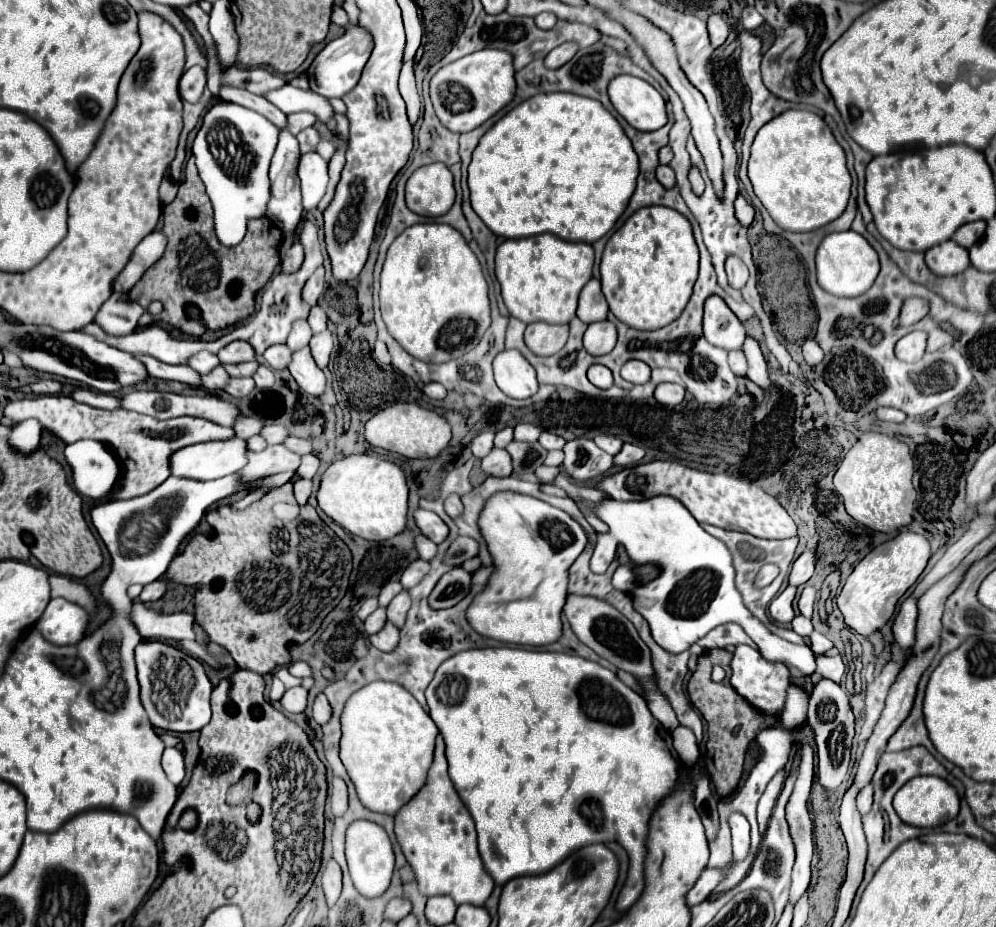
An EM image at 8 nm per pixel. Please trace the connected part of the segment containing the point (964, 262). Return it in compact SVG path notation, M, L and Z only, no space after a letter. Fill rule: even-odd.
M946 240L926 250L926 264L938 276L960 274L962 270L966 270L966 266L970 266L968 250L958 246L954 240Z

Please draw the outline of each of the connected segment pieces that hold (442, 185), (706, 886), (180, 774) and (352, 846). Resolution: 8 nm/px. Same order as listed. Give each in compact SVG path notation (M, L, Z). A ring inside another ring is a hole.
M430 164L416 170L406 184L406 204L422 216L442 216L454 204L454 178L448 166Z
M704 870L700 874L700 878L696 880L696 884L688 890L686 894L686 904L688 906L694 906L694 904L700 904L704 902L712 890L716 888L716 884L722 880L722 872L720 870Z
M166 748L164 756L162 756L162 768L166 770L166 776L170 778L170 782L174 782L178 786L186 776L184 754L178 748Z
M366 820L352 822L346 832L346 860L348 860L352 882L362 896L378 898L388 890L392 872L394 872L394 850L382 826L366 822Z

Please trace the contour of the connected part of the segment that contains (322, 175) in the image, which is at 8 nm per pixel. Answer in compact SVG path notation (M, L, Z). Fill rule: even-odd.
M308 152L300 156L298 164L298 178L302 182L302 200L304 200L304 210L312 210L318 206L326 192L328 184L328 164L326 160L316 154Z

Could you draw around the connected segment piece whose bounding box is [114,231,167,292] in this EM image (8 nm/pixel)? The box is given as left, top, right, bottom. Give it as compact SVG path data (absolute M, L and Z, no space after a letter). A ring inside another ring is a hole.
M153 231L152 234L146 236L146 240L142 240L130 262L126 264L126 270L122 270L122 274L118 276L118 282L114 284L114 292L128 292L136 286L136 282L140 282L140 278L144 276L144 272L156 264L156 260L162 258L164 250L166 250L167 238L160 231Z

